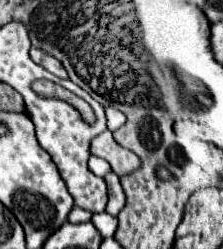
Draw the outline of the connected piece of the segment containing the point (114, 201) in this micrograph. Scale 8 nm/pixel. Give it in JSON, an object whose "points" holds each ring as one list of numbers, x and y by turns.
{"points":[[109,173,105,177,105,181,107,181,107,189,109,189,109,203,107,203,105,211,109,215,117,217,119,211,125,207,125,191,123,191,123,187,119,183,119,177,115,173]]}

